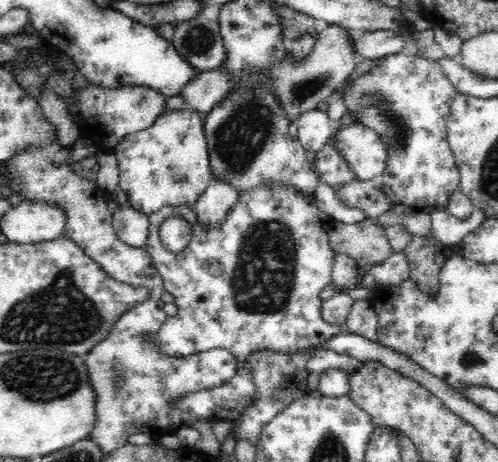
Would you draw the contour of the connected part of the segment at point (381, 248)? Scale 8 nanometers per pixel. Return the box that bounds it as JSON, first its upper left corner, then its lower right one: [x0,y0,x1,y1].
[328,216,393,277]

